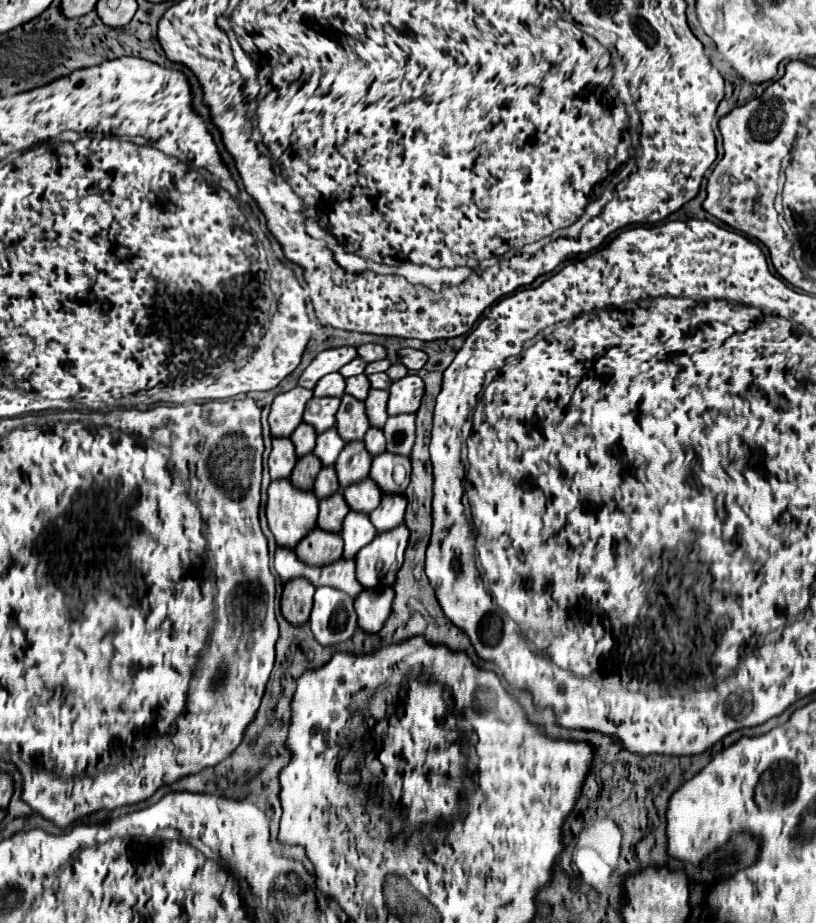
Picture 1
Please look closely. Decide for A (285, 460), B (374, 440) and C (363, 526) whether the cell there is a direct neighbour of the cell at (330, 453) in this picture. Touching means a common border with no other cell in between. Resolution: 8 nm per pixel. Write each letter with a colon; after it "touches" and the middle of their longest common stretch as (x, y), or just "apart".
A: apart
B: apart
C: apart

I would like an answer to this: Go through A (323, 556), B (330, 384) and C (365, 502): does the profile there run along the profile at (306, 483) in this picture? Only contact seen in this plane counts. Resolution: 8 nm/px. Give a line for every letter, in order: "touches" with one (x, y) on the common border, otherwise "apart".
A: apart
B: apart
C: apart

